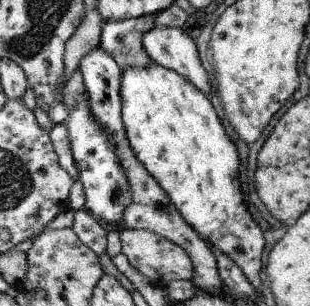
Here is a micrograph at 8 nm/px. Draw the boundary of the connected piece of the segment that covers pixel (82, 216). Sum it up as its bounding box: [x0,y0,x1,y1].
[73,208,107,257]

